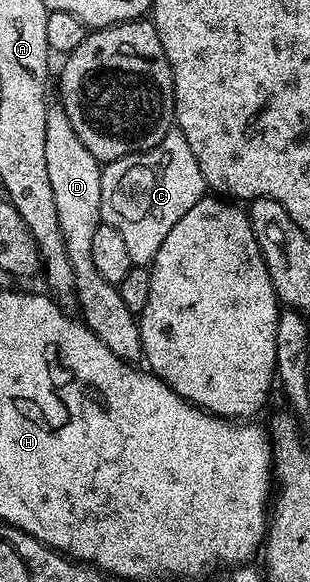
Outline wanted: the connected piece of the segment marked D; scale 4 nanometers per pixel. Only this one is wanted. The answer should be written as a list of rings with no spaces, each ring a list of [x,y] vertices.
[[[57,100],[48,105],[43,123],[45,168],[49,168],[49,184],[53,188],[53,201],[57,203],[57,220],[61,224],[65,252],[69,256],[69,264],[73,264],[73,298],[79,301],[78,313],[97,340],[113,352],[113,356],[132,364],[138,363],[143,356],[139,319],[125,308],[118,285],[105,280],[93,264],[93,232],[97,232],[101,225],[101,163],[92,156],[89,148],[85,148],[85,144],[81,144],[77,132],[73,132],[73,124],[69,124],[69,116],[65,116],[65,108]]]

